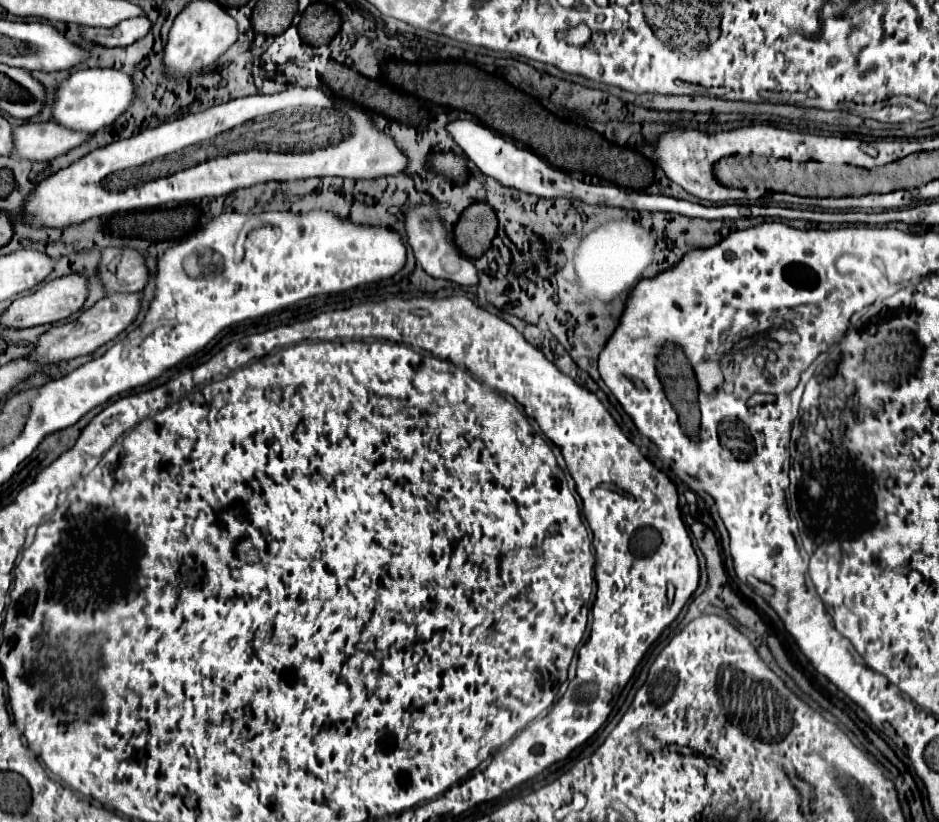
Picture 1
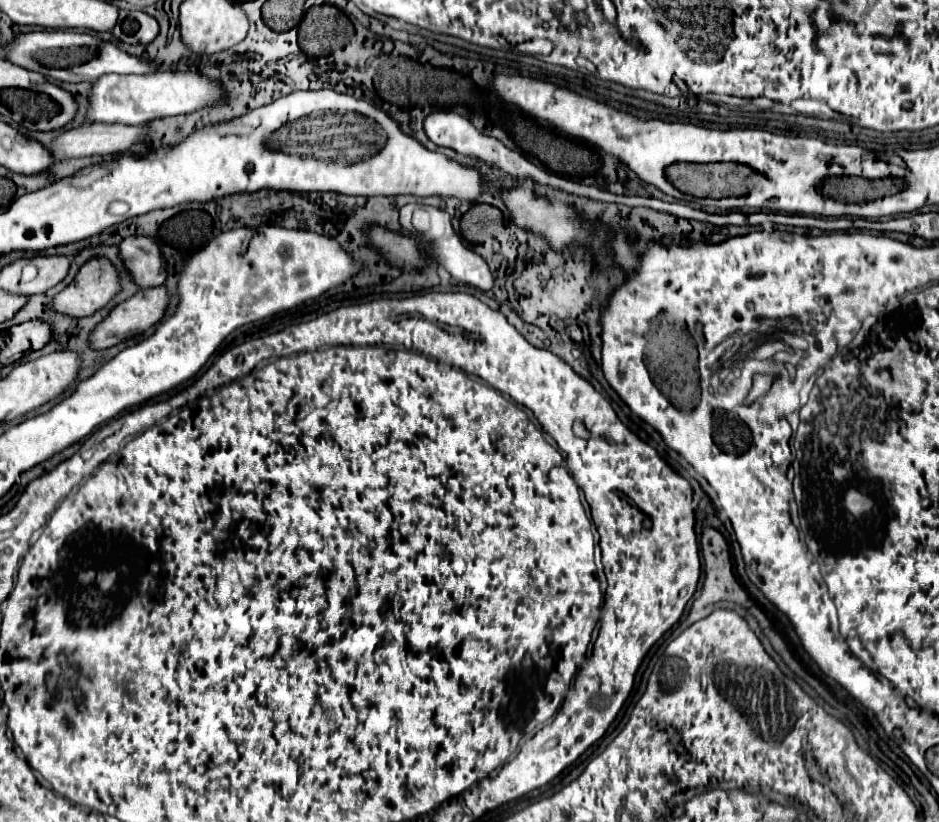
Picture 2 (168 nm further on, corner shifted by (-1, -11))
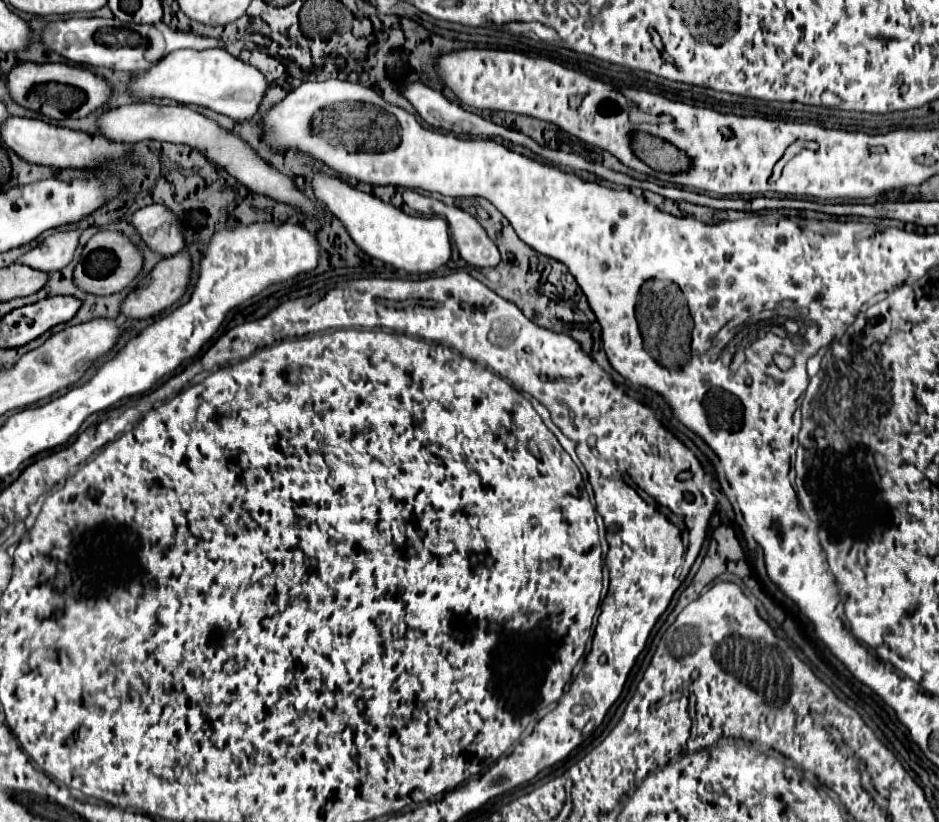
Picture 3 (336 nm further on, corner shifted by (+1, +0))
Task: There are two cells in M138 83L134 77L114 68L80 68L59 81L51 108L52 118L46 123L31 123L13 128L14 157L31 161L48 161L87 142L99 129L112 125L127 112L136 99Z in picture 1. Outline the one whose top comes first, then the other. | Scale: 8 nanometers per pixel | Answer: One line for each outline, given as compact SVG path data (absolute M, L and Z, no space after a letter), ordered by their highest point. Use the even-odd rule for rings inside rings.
M96 67L71 71L69 77L57 85L51 120L75 132L95 134L127 112L136 99L137 86L133 76L130 77L119 69Z
M52 120L46 123L31 123L13 128L14 157L31 161L48 161L60 157L68 151L78 148L87 142L93 134L75 132L55 124Z

